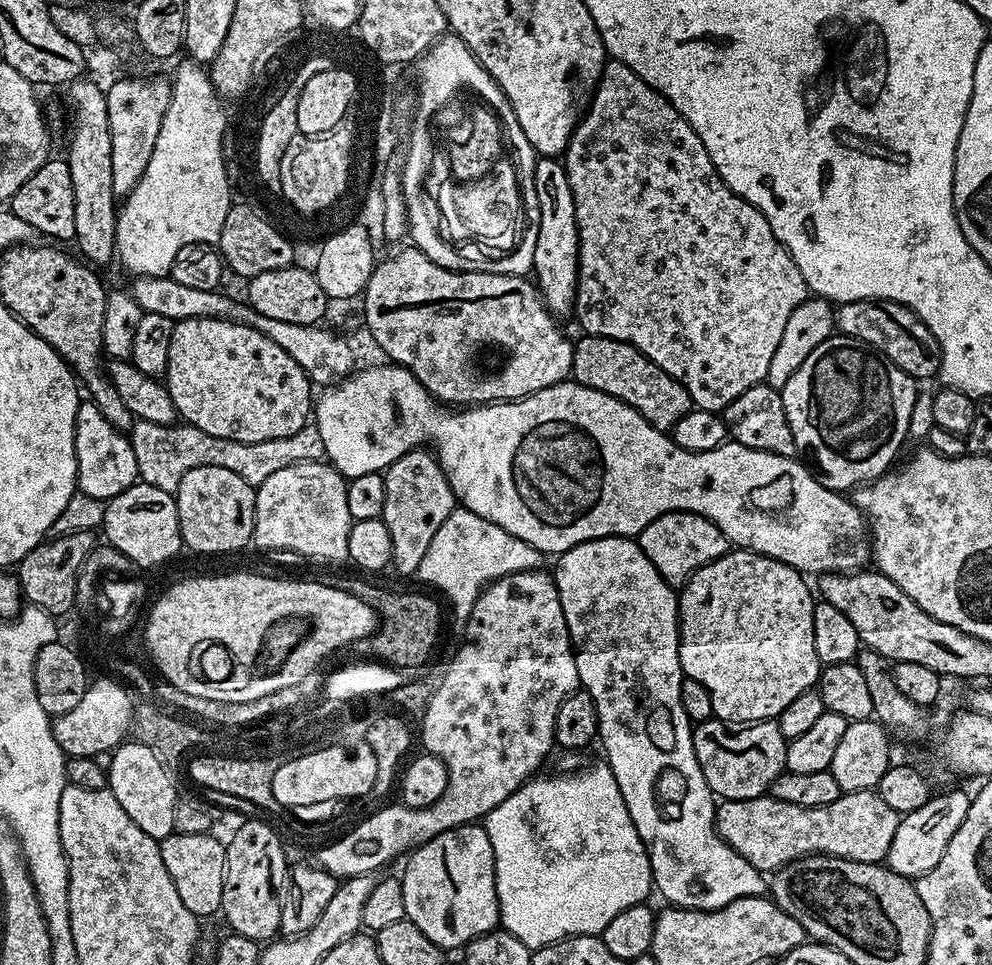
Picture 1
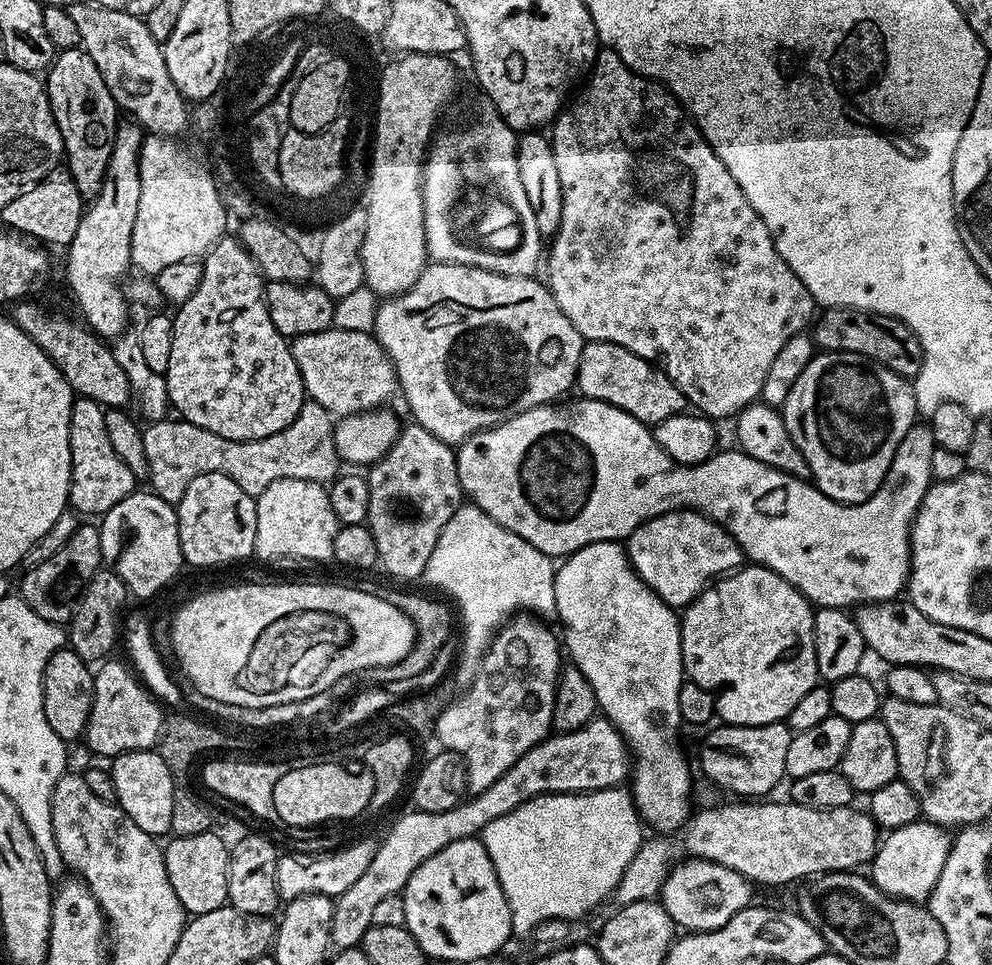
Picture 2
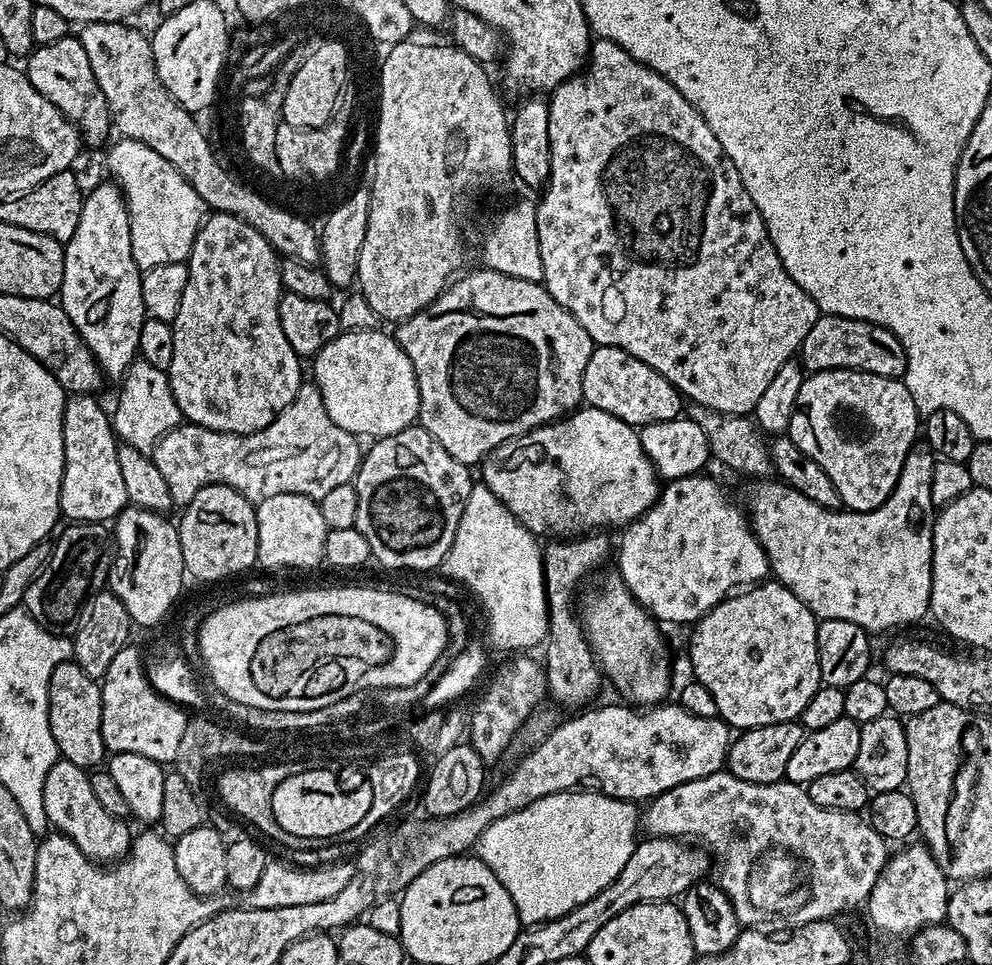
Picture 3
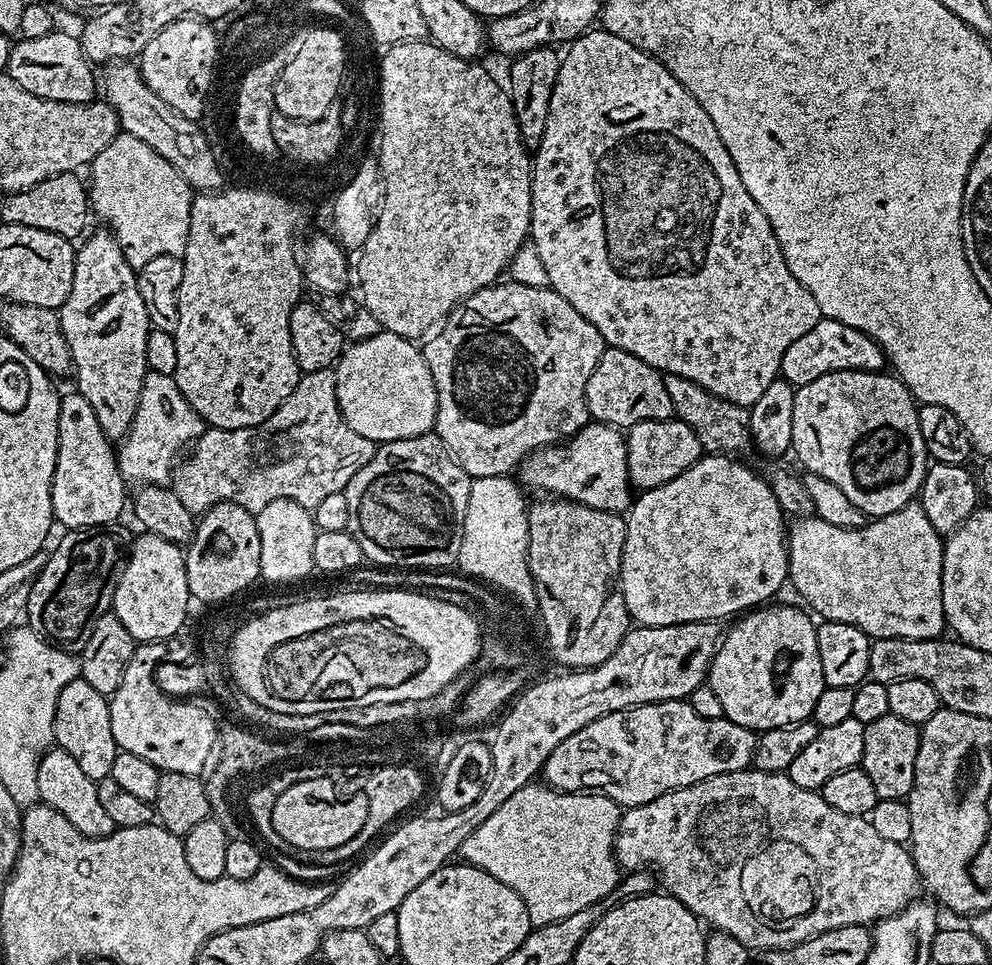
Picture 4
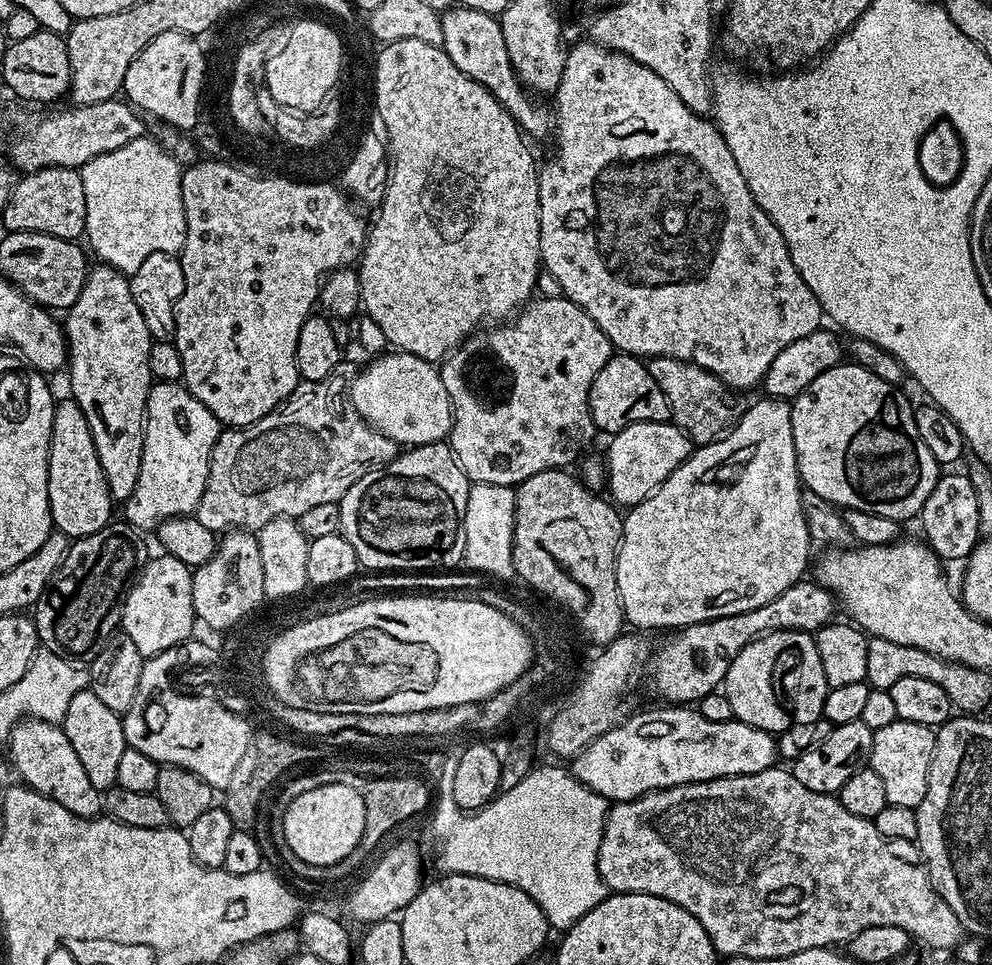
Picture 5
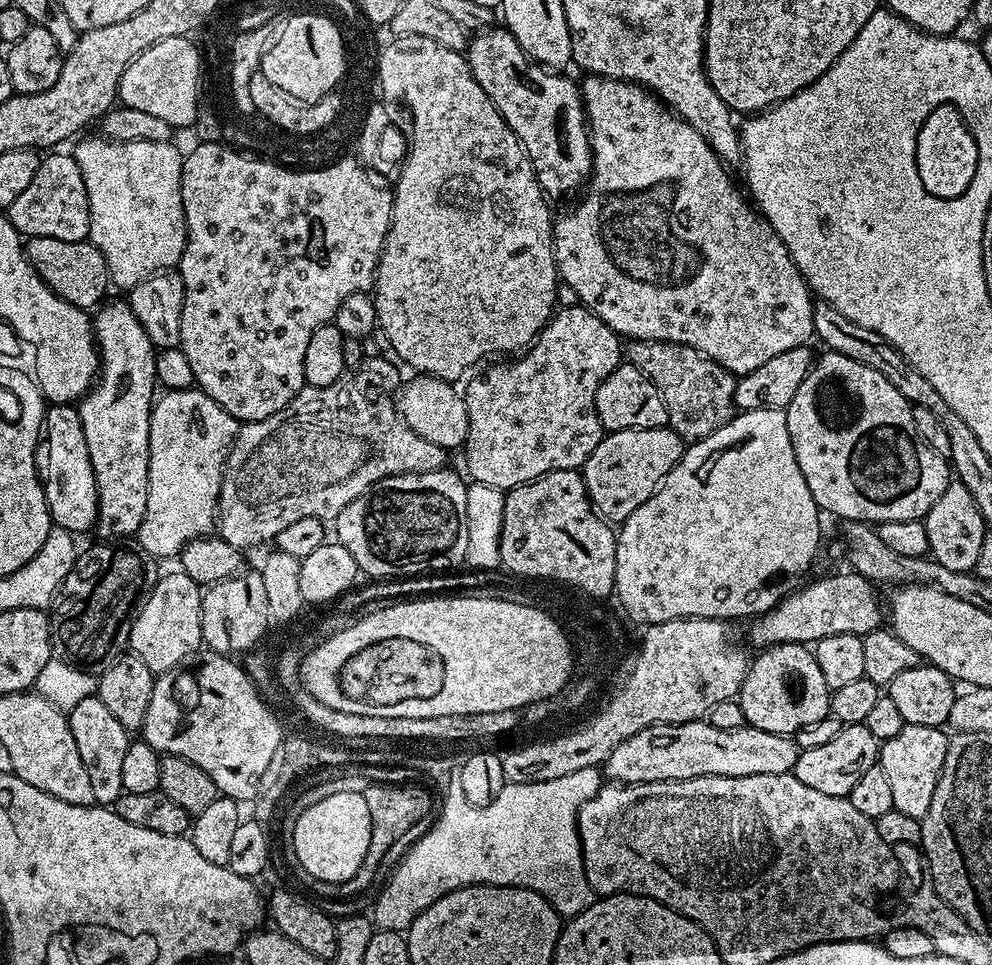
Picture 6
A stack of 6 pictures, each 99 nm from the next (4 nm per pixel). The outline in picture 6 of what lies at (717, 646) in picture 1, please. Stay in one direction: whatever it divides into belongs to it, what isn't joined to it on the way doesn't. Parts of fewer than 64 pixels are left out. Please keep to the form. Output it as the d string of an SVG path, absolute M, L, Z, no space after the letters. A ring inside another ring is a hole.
M774 644L757 656L760 657L749 663L738 697L744 719L751 727L792 738L806 726L829 716L830 690L809 645Z

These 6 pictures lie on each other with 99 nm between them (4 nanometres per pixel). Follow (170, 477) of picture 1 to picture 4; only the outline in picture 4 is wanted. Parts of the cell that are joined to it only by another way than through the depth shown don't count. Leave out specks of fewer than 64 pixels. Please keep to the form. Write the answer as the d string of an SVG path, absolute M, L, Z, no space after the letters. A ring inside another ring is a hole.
M323 368L303 373L290 398L286 398L286 402L282 402L266 422L253 428L205 427L187 455L177 463L170 484L182 506L193 514L206 513L216 504L237 504L255 514L275 500L293 500L304 508L315 510L322 498L343 492L350 478L354 478L354 474L374 458L376 449L373 440L362 438L362 434L346 426L336 397L335 371Z

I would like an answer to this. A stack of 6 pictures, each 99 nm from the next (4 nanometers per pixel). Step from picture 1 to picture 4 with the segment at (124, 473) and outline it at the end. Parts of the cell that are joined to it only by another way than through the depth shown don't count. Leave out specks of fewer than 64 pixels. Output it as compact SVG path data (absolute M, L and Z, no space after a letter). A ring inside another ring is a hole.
M69 390L60 396L58 406L58 450L56 465L52 479L52 515L61 529L75 530L78 528L99 528L112 526L112 523L126 512L126 485L120 473L120 461L113 441L102 430L98 417L94 415L94 406L82 398L82 394Z

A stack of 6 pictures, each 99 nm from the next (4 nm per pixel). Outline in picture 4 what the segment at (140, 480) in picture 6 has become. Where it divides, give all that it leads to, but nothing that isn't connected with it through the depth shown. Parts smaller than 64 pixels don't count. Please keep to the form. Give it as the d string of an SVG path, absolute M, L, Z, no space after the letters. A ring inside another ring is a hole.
M111 231L96 232L92 237L89 235L83 241L84 245L76 248L76 261L74 262L74 286L70 290L70 298L66 298L66 302L58 309L60 317L60 329L66 338L66 342L70 346L70 354L72 355L72 366L74 369L74 377L76 376L75 391L82 394L82 398L86 398L86 402L90 402L90 406L94 406L94 415L98 417L98 422L102 426L102 430L107 434L109 440L119 442L124 439L124 435L130 430L130 426L134 422L134 414L138 410L138 398L142 390L142 382L148 373L148 363L146 362L146 338L150 331L148 323L148 315L146 314L146 302L142 302L142 294L138 294L138 286L136 285L137 269L131 268L126 262L126 258L120 249L120 243L112 235Z

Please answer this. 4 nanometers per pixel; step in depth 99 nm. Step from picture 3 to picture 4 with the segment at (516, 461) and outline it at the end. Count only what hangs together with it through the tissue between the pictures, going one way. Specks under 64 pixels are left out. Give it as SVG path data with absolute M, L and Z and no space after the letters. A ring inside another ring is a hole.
M590 422L571 438L525 456L518 465L518 480L525 489L537 488L540 494L574 500L594 510L623 513L634 496L632 481L628 479L627 453L621 429Z

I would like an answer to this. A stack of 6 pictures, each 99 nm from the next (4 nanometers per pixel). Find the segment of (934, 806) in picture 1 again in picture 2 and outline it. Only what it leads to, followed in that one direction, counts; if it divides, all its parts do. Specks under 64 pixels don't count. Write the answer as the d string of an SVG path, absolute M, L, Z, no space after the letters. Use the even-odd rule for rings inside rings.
M923 818L910 826L891 829L881 839L870 861L870 879L887 896L894 896L897 900L927 901L942 874L942 866L946 866L946 858L952 848L952 840L944 832L947 831L941 825Z

